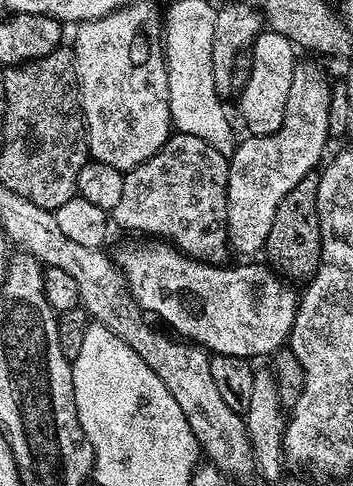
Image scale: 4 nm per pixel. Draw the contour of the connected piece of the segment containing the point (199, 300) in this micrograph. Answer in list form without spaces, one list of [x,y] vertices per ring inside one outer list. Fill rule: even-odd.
[[[152,243],[156,244],[128,244],[125,248],[118,249],[114,252],[116,266],[126,278],[128,289],[140,303],[140,307],[149,313],[157,312],[166,320],[172,320],[172,330],[179,337],[200,345],[212,354],[245,358],[271,357],[272,353],[280,351],[289,343],[292,327],[296,322],[298,292],[292,289],[295,287],[286,282],[281,273],[273,270],[267,263],[216,268],[220,266],[212,262],[201,262],[167,243]]]

